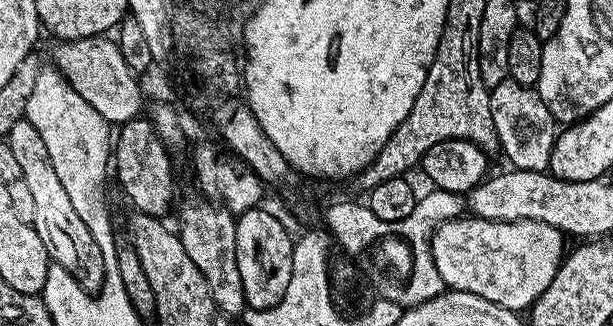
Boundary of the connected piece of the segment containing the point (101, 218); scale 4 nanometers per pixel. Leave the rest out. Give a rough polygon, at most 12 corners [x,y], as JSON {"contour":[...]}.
{"contour":[[42,68],[35,124],[79,220],[115,267],[110,123]]}

